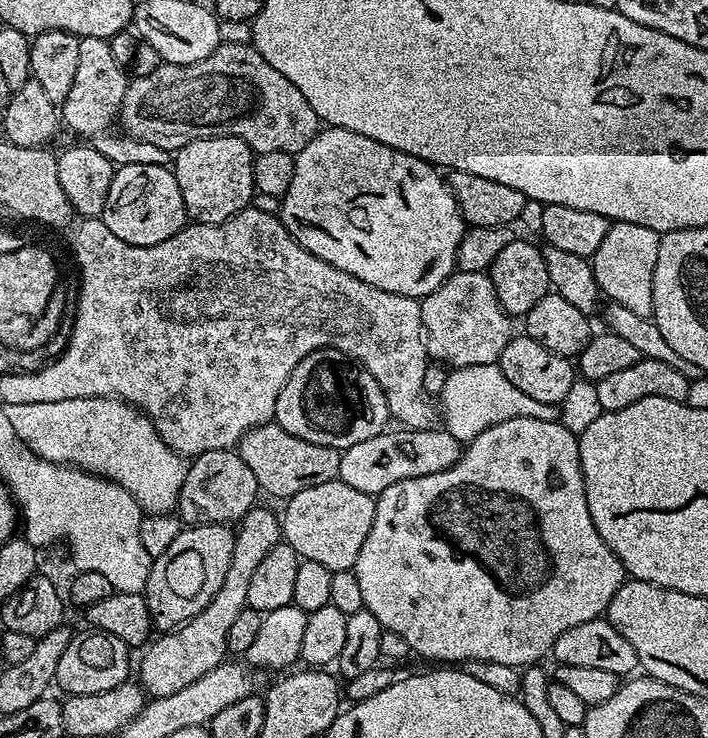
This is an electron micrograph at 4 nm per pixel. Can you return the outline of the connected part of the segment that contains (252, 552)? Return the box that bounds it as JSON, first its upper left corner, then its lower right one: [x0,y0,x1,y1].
[138,506,282,697]

